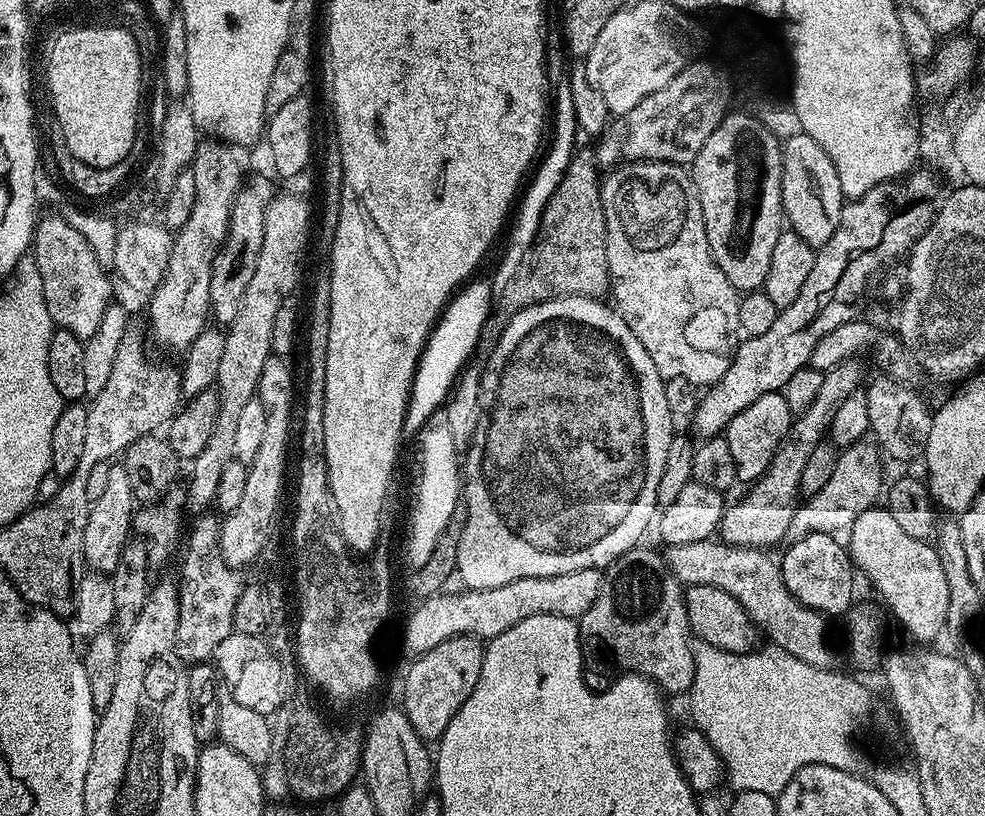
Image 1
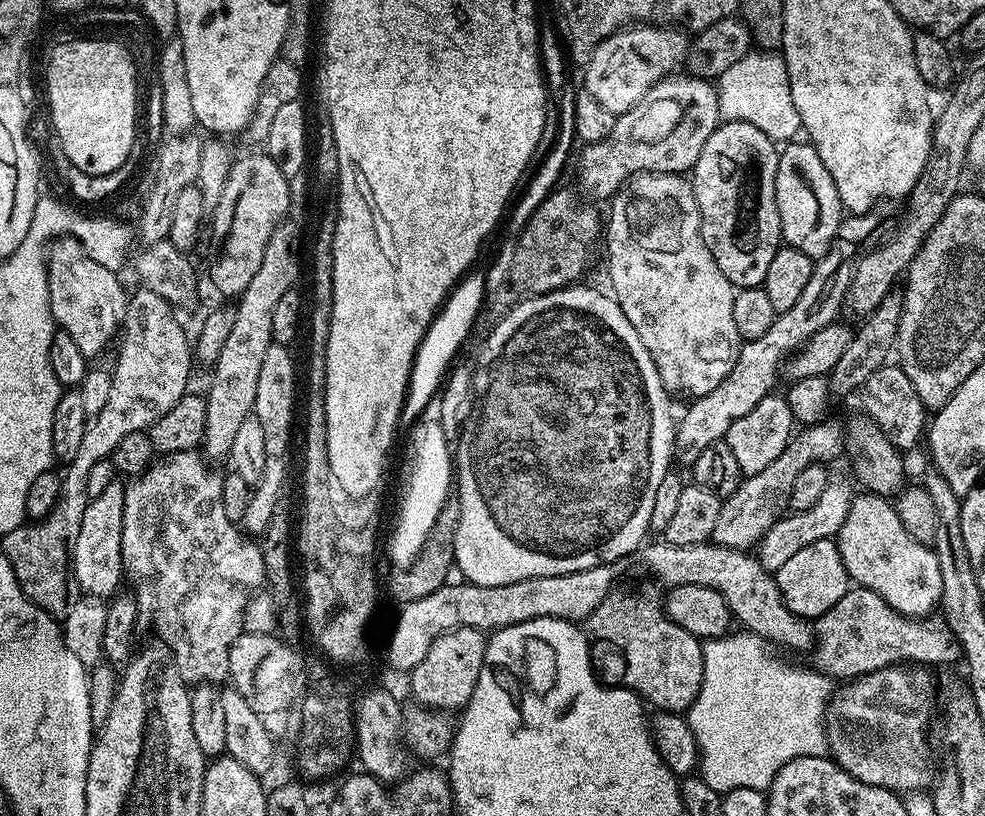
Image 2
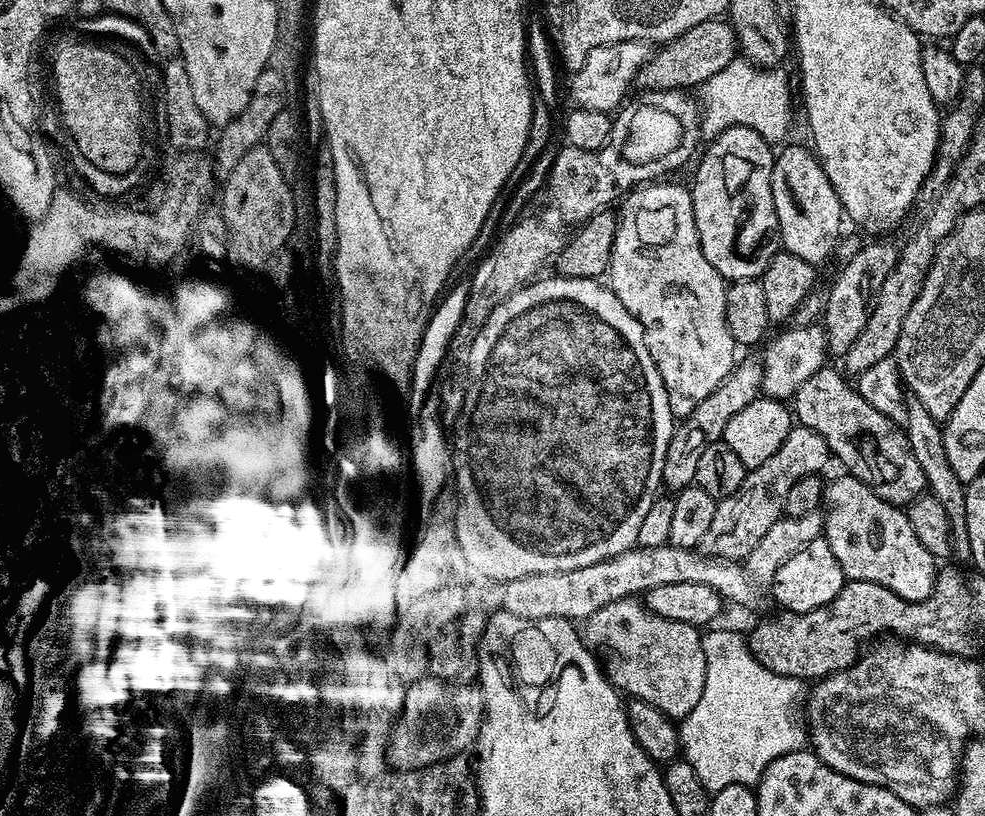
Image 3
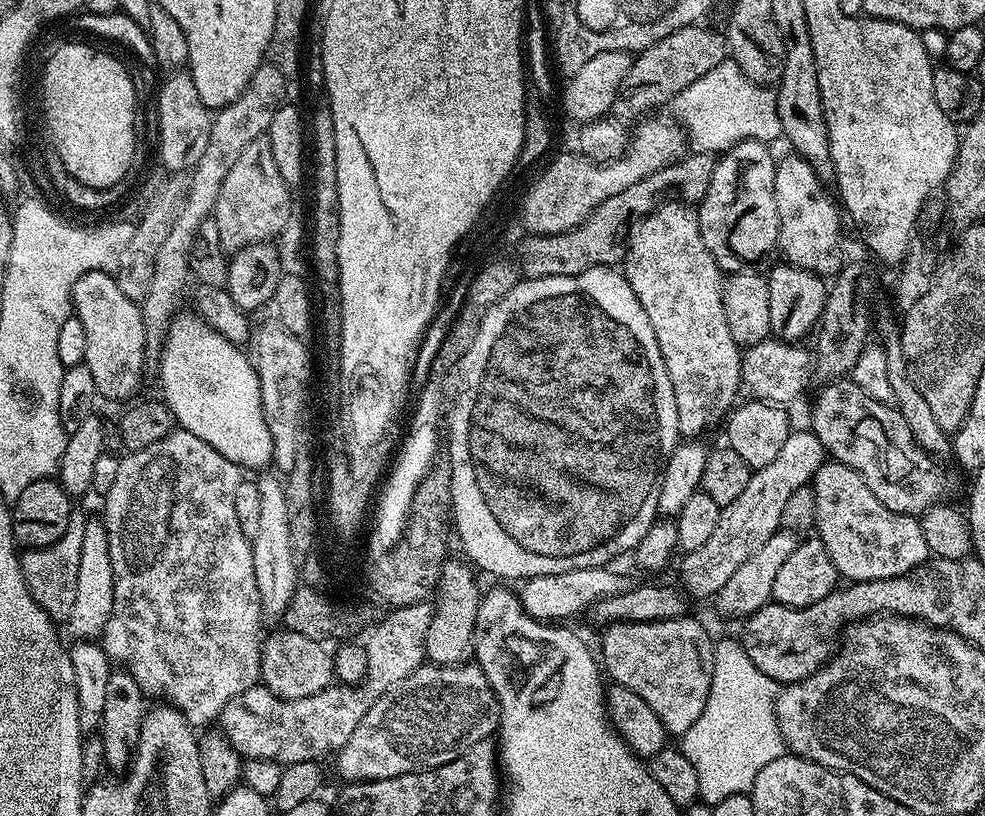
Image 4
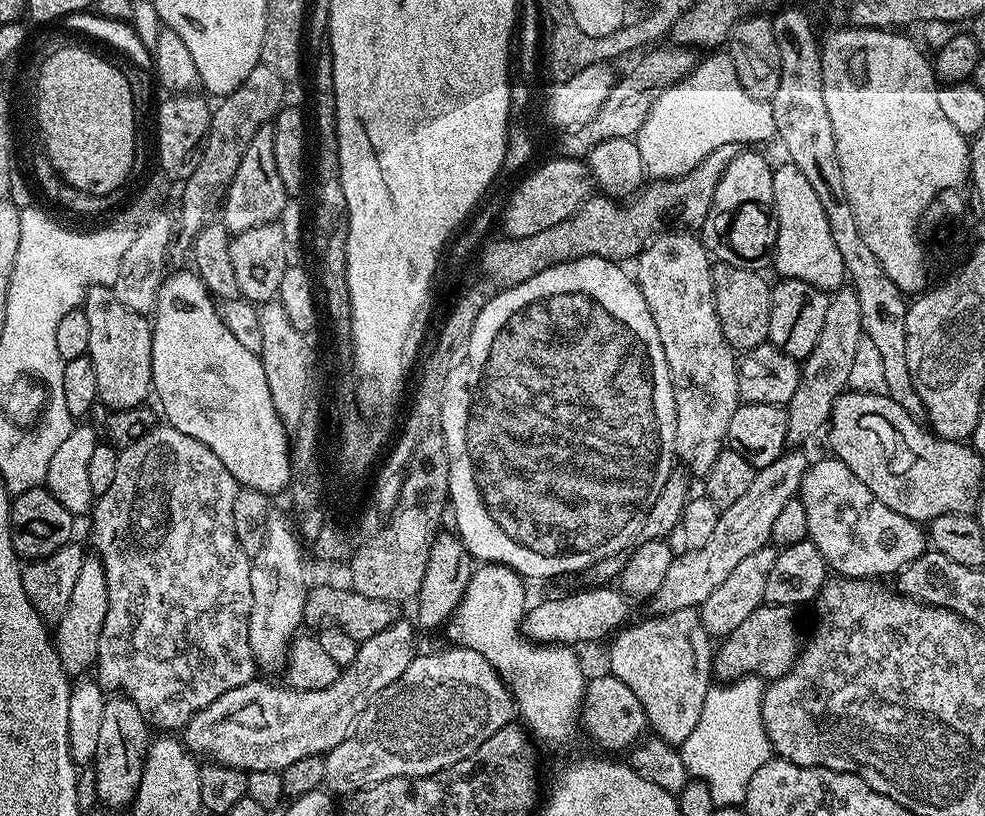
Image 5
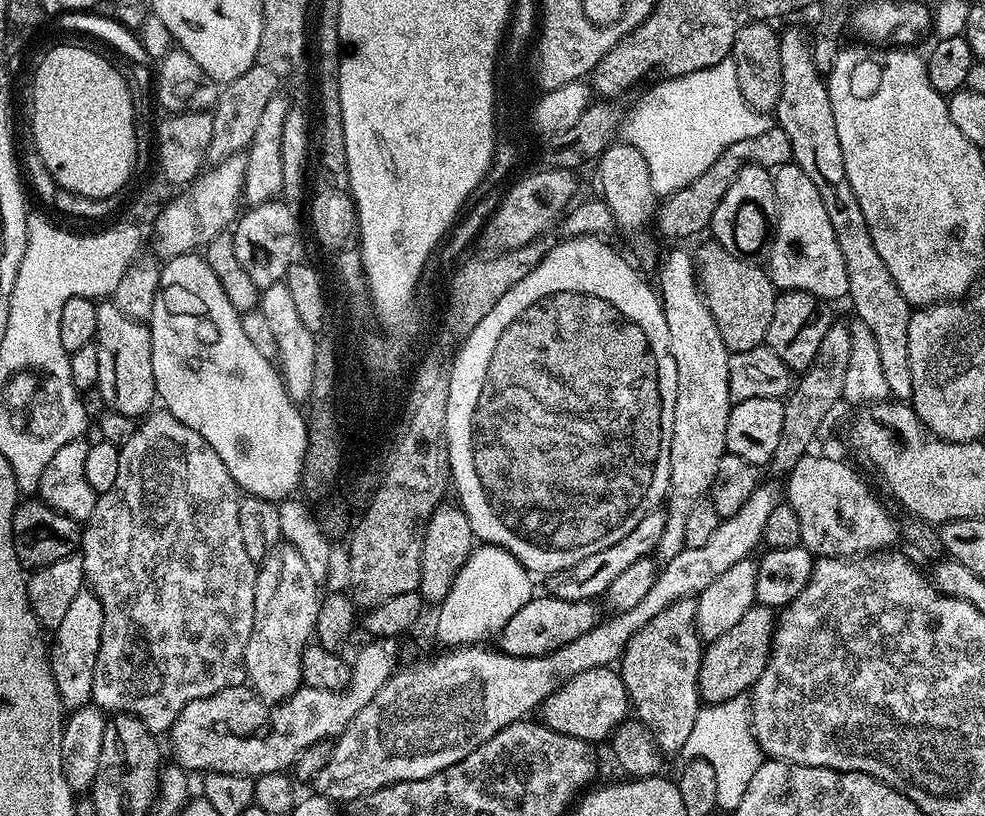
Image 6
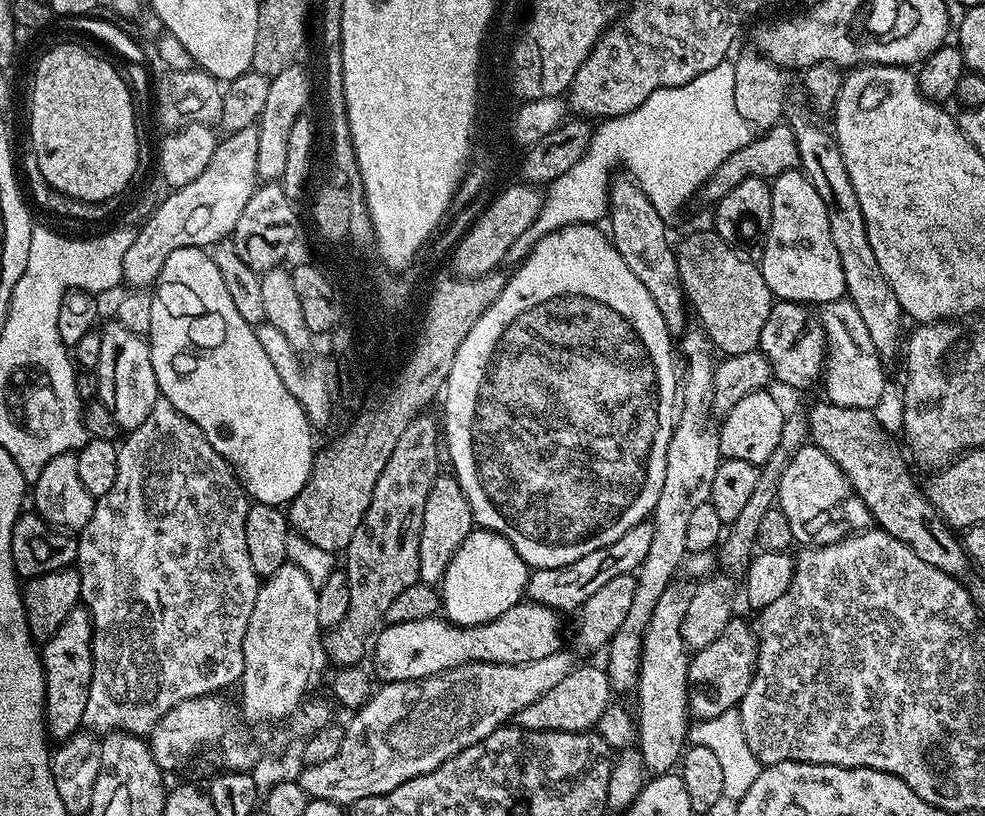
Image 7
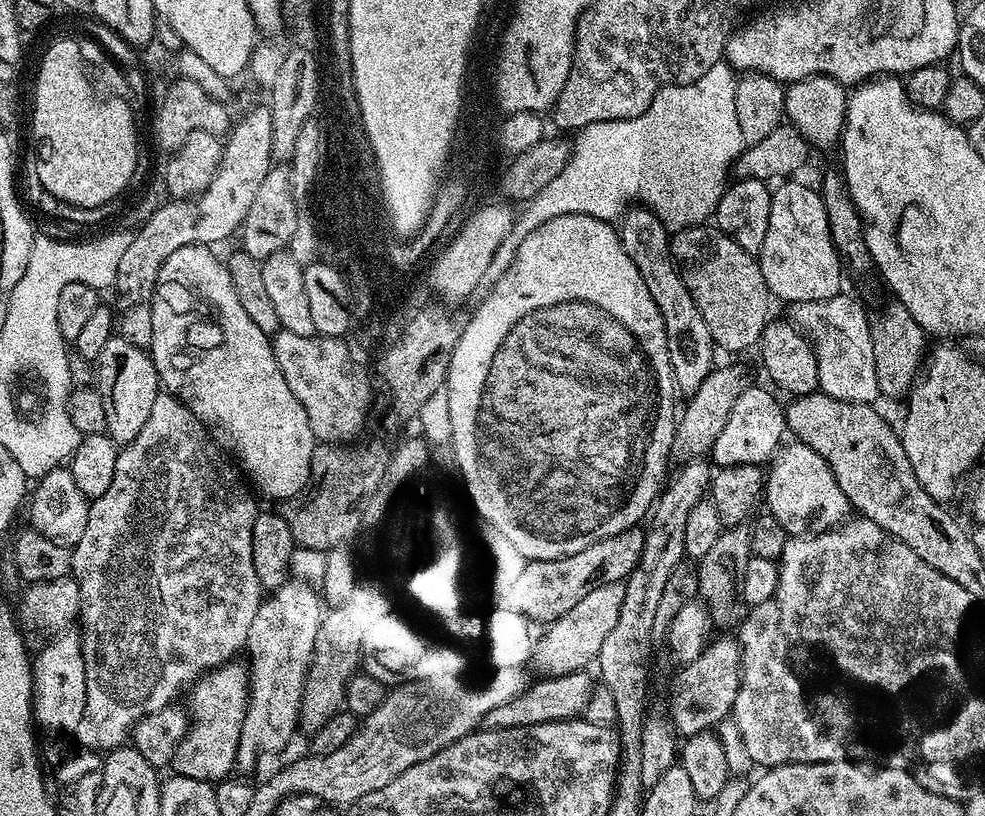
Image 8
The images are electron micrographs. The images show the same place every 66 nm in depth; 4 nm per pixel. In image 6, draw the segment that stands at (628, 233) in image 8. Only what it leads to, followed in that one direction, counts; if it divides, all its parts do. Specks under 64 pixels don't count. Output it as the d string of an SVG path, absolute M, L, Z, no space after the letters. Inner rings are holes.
M612 142L595 161L596 176L600 179L600 192L604 204L612 211L612 223L624 232L636 232L653 223L658 207L658 193L650 182L646 158L633 144Z

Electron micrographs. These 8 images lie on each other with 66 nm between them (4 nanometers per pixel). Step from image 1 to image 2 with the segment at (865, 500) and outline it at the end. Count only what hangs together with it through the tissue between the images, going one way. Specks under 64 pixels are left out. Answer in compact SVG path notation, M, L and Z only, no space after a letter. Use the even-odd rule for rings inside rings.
M833 479L826 486L822 498L818 498L816 505L810 506L810 510L781 515L780 519L775 520L770 526L767 534L760 539L758 545L760 565L767 572L774 574L792 555L798 554L802 546L810 546L810 542L833 539L839 533L842 522L846 522L846 514L850 514L853 495L854 489L846 481Z

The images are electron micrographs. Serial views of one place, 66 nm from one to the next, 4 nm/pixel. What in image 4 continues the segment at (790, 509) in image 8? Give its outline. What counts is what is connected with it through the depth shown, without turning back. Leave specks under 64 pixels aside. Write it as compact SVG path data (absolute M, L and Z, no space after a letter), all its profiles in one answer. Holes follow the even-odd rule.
M825 462L812 477L810 487L814 490L815 531L820 531L818 539L826 546L837 573L845 581L906 576L929 559L919 519L886 510L850 466Z

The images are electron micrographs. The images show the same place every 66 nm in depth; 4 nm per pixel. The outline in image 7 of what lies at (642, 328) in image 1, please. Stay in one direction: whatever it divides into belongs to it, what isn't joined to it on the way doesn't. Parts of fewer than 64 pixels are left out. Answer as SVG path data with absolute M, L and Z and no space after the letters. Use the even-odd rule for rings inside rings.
M697 330L688 340L688 365L685 368L683 365L682 368L682 403L679 405L678 415L674 421L670 446L666 450L666 482L662 482L662 494L658 494L656 509L650 517L654 538L650 542L650 551L646 553L646 558L641 562L638 571L635 573L636 590L630 611L626 614L622 626L618 626L618 630L606 645L606 653L608 652L606 671L608 680L612 684L613 693L616 694L620 694L620 692L632 694L636 691L642 646L644 645L644 631L654 614L654 606L658 606L658 598L662 598L662 590L666 590L666 586L672 583L684 563L685 555L688 552L686 546L688 519L692 517L695 508L709 503L710 486L714 486L714 473L718 471L722 459L720 455L720 430L717 421L715 419L712 419L713 421L708 420L712 406L714 374L716 373L716 364L714 359L712 360L712 356L714 357L714 349L707 333L703 330Z

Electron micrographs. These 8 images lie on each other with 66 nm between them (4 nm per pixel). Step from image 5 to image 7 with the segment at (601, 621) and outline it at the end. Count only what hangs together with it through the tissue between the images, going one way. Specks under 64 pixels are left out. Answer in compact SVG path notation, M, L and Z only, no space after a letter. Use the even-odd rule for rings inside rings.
M521 602L510 606L506 614L494 618L488 624L473 628L460 628L439 615L418 618L410 622L398 622L381 627L375 633L376 653L371 667L381 681L421 680L459 664L473 664L476 660L491 664L525 664L538 662L550 654L561 651L561 613L541 604Z

